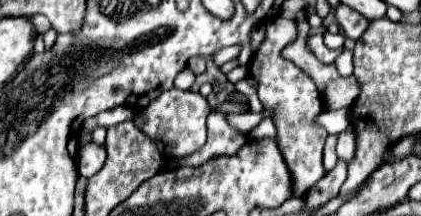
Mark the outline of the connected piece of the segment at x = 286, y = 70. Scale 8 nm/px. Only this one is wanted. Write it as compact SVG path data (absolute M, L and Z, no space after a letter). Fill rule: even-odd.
M272 20L268 22L266 40L258 48L250 64L250 76L258 80L258 98L264 110L274 112L274 124L278 130L278 146L286 158L286 164L294 178L294 196L304 196L324 174L322 150L328 132L314 124L314 118L322 112L320 92L316 92L316 84L304 74L296 64L282 58L282 48L296 38L296 22L294 20Z

